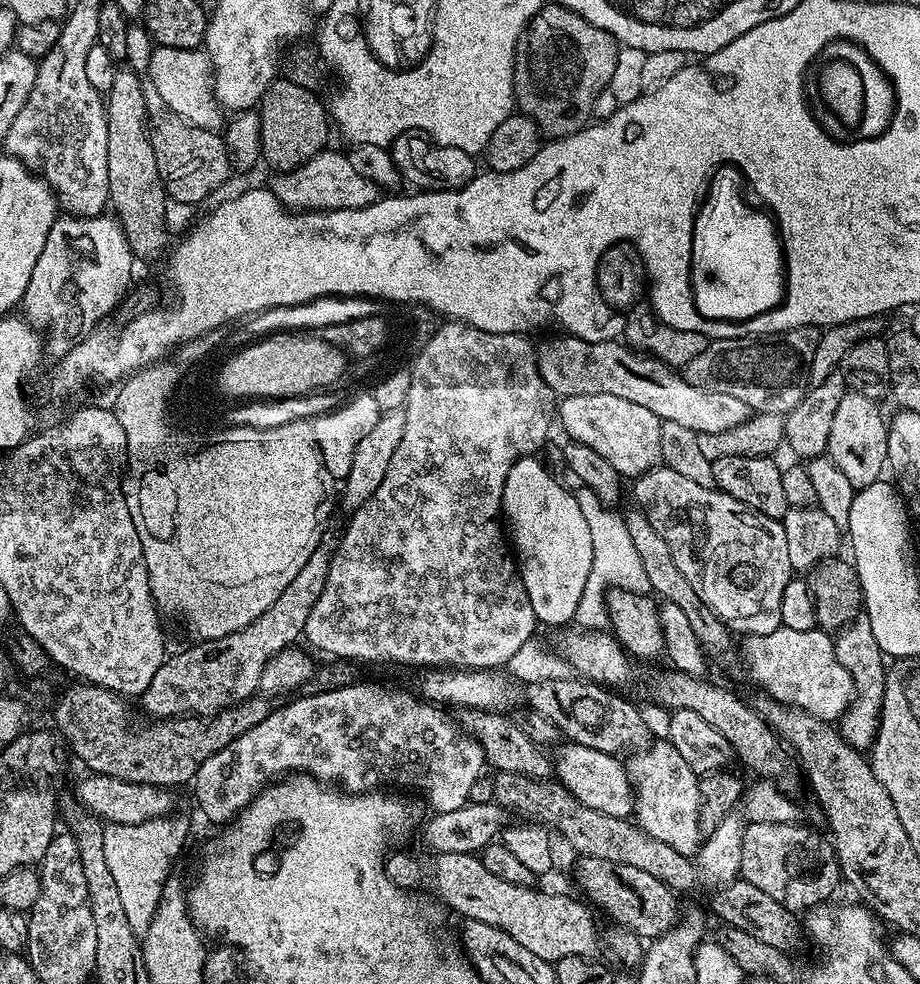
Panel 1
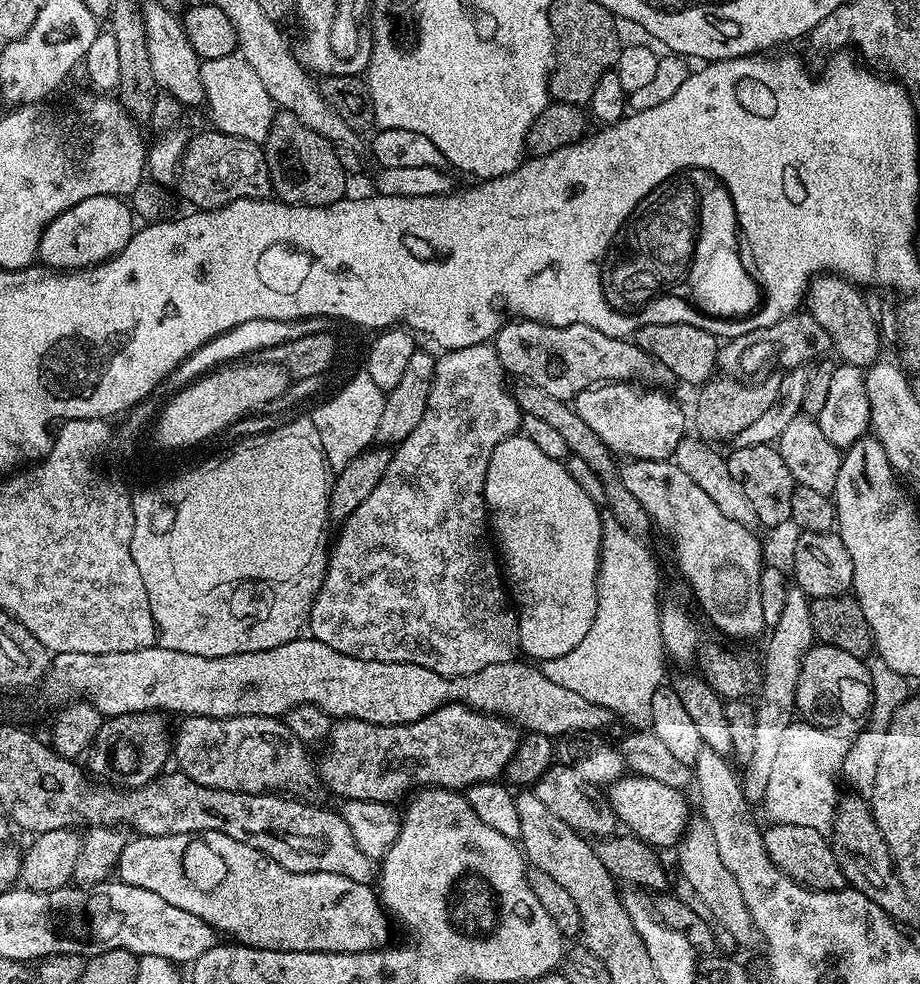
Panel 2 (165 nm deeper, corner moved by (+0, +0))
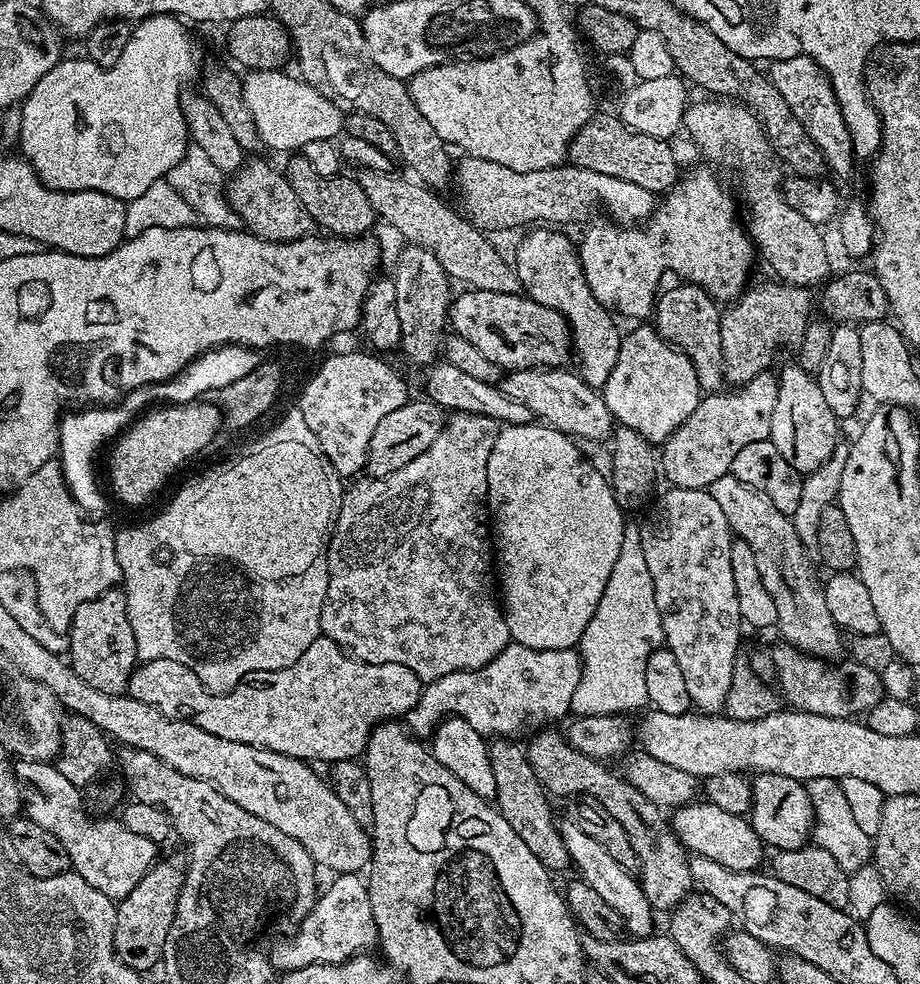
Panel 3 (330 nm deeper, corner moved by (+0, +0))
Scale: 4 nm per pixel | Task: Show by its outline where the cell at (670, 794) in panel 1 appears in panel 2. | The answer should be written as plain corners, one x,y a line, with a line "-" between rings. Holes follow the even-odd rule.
703,822
689,823
688,830
680,840
674,855
680,859
679,875
690,886
694,886
694,894
706,902
715,923
723,931
729,932
736,940
737,945
757,943
758,933
756,926
750,918
750,910
746,910
746,902
742,899
742,890
738,890
738,882
734,882
734,874
726,870
722,858
718,855
718,845
714,842
714,830

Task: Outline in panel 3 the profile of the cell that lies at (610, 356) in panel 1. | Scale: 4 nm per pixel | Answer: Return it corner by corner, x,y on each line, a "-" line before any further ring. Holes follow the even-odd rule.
464,290
451,301
448,320
453,333
478,346
502,370
517,368
563,368
573,355
572,331
568,320
558,310
547,308
528,296
498,294
490,290

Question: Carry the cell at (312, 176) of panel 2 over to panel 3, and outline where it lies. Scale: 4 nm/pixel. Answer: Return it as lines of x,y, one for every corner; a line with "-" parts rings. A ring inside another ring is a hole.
296,154
291,157
292,160
286,167
286,175
290,186
294,186
294,194
298,194
298,202
302,202
302,206
306,206
306,210
310,214
313,225
319,226
320,224
325,233
333,234
338,238
360,238
372,228
372,223
377,223
378,217
374,206
370,206
370,198
366,198
366,190
362,190
359,179
346,176
346,174
339,174
332,177
323,177
318,174
314,167
304,155

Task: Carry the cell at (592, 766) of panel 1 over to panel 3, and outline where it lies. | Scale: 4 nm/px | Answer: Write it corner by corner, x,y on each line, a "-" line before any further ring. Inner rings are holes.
683,804
671,813
670,827
689,853
710,858
710,862
718,862
718,866
726,866
726,870
757,871
761,867
760,859
763,858
764,852
766,853
764,841
745,817
729,814
716,804

